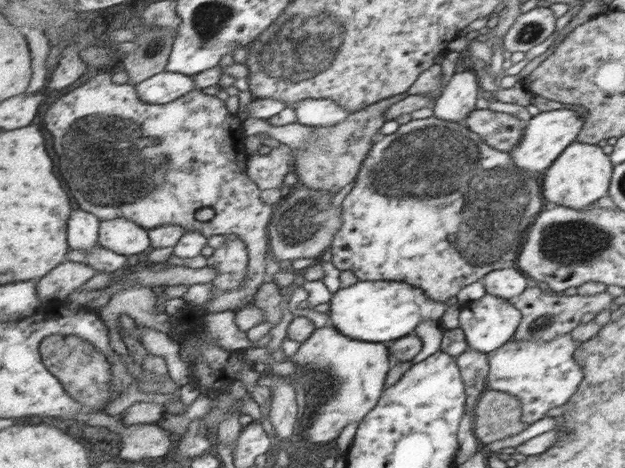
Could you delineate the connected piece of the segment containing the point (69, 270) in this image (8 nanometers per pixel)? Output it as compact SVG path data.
M66 261L37 282L39 298L44 304L55 299L67 300L72 292L76 292L80 285L88 283L96 274L98 272L92 266Z

